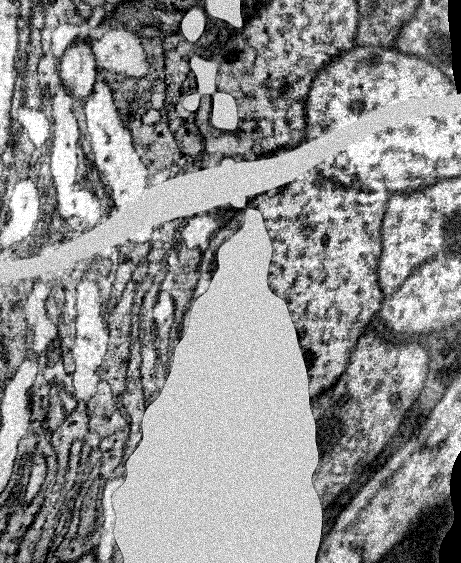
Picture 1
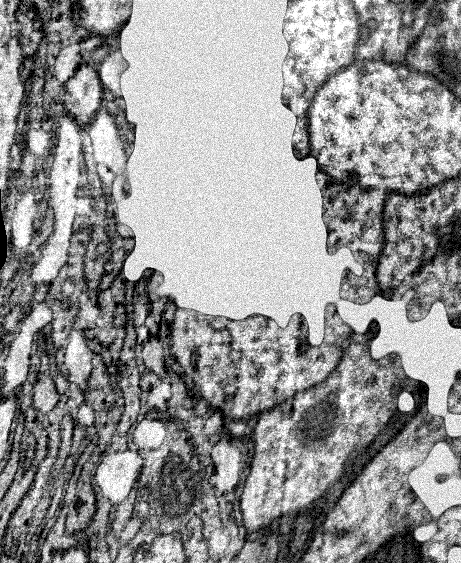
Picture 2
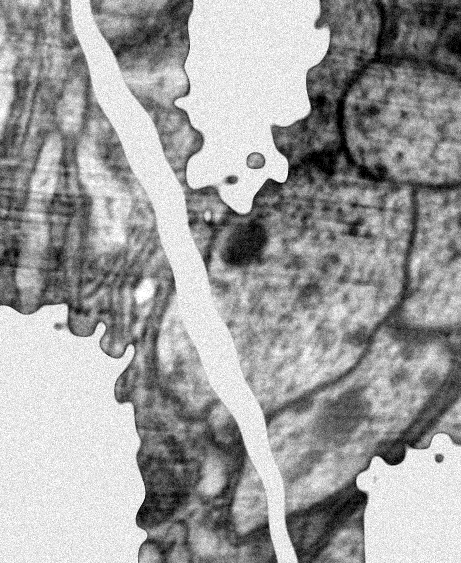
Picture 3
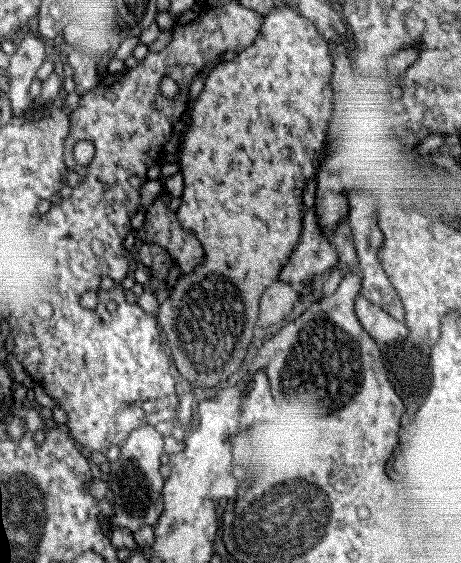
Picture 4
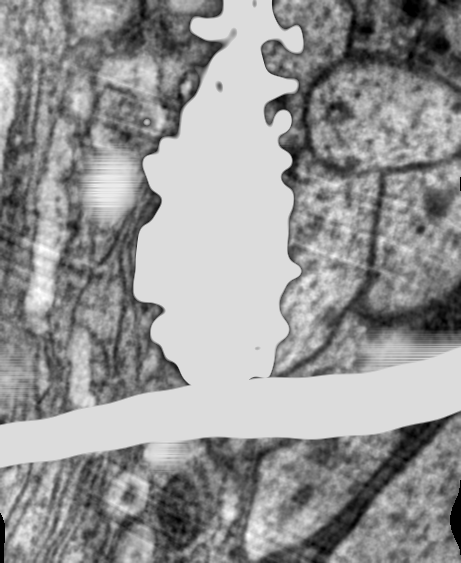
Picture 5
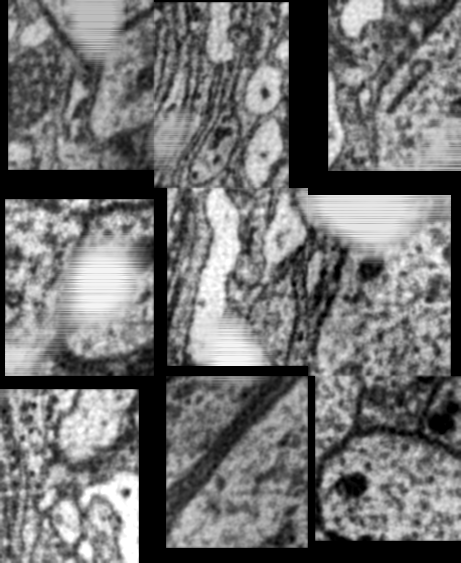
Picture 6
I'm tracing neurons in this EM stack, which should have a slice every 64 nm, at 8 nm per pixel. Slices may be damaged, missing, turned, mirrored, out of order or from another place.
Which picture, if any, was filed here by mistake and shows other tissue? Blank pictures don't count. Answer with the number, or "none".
4

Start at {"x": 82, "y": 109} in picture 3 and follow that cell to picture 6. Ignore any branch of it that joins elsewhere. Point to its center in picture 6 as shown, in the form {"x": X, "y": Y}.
{"x": 65, "y": 516}

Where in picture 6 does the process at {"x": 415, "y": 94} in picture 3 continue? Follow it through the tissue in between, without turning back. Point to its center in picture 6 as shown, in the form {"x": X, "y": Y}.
{"x": 386, "y": 491}

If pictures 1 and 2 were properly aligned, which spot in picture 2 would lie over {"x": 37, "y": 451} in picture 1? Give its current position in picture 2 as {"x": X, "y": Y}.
{"x": 29, "y": 429}

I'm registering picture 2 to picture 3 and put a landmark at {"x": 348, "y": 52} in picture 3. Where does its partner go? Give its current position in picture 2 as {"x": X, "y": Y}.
{"x": 317, "y": 62}

